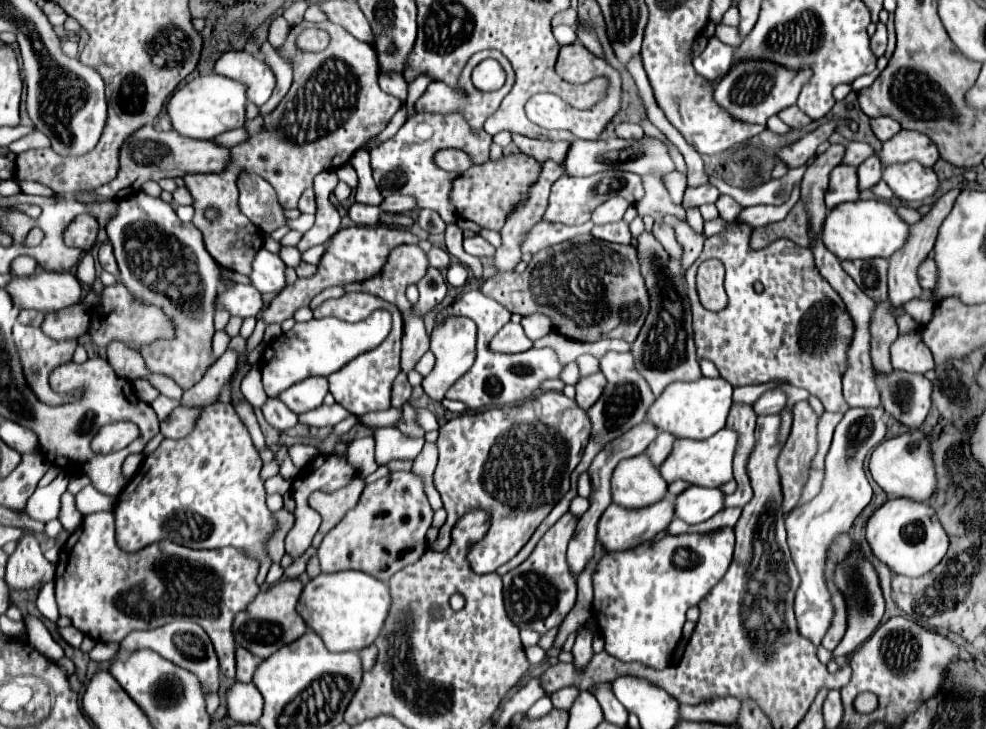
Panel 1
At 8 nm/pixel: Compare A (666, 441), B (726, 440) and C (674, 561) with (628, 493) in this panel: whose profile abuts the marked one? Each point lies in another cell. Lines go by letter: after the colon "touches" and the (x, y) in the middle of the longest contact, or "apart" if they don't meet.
A: touches (651, 460)
B: touches (662, 476)
C: apart

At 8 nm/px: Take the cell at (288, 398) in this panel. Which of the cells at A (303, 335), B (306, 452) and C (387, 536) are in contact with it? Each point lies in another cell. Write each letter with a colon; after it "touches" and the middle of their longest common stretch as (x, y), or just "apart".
A: touches (302, 380)
B: apart
C: apart

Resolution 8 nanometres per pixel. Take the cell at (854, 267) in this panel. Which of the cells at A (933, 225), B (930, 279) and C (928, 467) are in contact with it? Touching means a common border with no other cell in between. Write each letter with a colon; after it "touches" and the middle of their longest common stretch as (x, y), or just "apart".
A: touches (887, 280)
B: apart
C: apart

